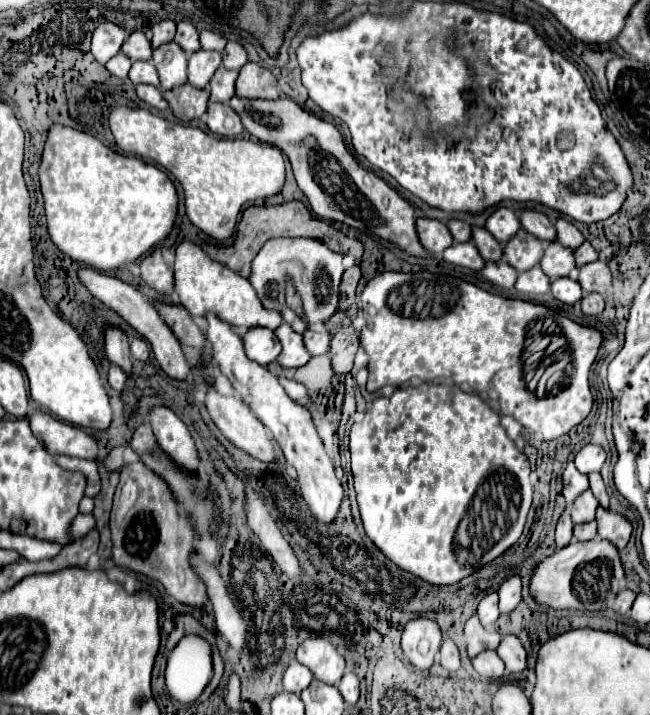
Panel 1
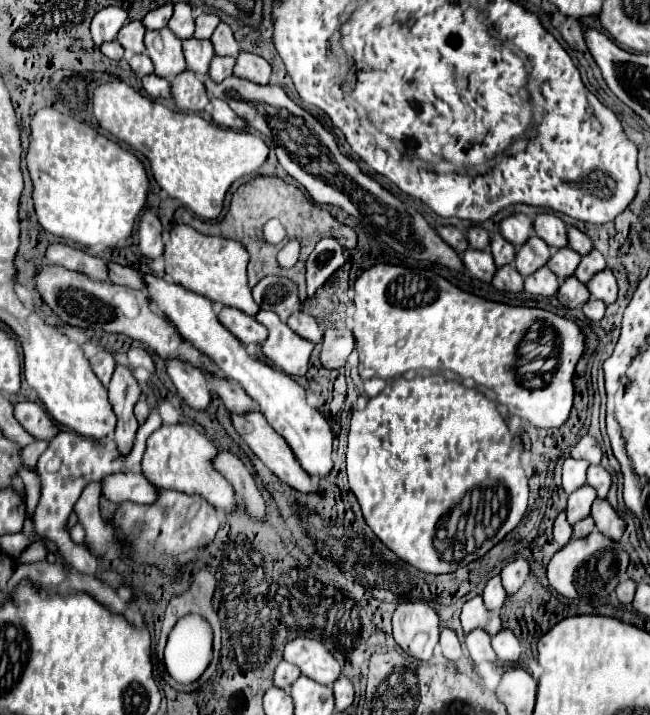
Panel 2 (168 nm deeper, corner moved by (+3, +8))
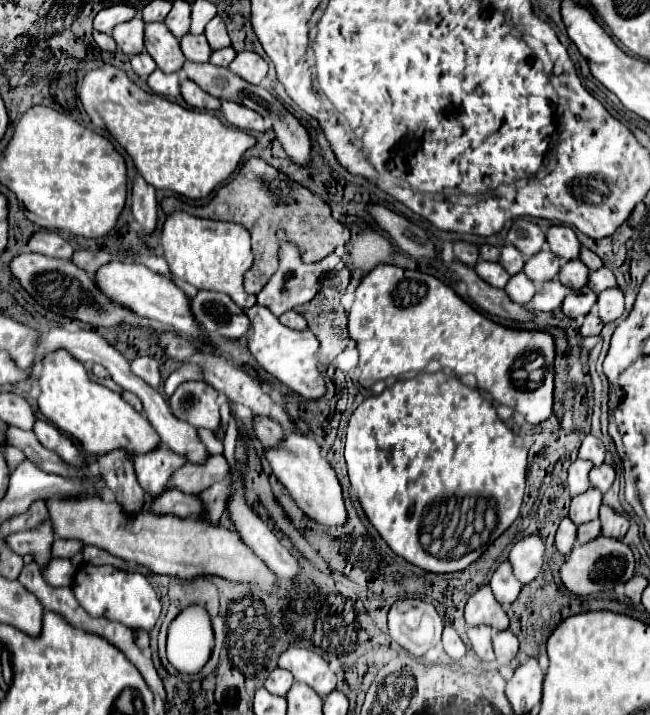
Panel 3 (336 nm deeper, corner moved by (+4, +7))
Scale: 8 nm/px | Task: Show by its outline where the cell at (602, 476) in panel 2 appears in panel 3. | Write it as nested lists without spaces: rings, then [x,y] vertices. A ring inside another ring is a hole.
[[[602,464],[602,466],[596,466],[590,470],[590,484],[598,490],[602,490],[602,494],[606,494],[614,482],[614,468],[608,466],[608,464]]]

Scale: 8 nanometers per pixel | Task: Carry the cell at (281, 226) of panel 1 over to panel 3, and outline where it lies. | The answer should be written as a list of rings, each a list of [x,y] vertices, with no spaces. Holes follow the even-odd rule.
[[[246,158],[238,174],[218,190],[212,202],[192,208],[192,204],[186,204],[176,196],[170,196],[162,200],[162,210],[166,216],[170,216],[176,210],[186,210],[194,216],[220,222],[236,222],[244,226],[252,236],[254,252],[254,266],[244,274],[244,288],[248,294],[258,294],[278,268],[278,230],[284,230],[286,240],[298,246],[300,256],[306,264],[312,264],[336,250],[342,250],[342,246],[346,246],[346,242],[350,240],[350,230],[332,218],[330,206],[324,200],[320,200],[310,190],[306,190],[298,182],[290,180],[286,174],[266,164],[262,158]]]

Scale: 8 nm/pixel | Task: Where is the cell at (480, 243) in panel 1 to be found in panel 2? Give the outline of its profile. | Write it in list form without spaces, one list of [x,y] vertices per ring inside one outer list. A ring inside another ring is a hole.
[[[495,233],[495,237],[491,239],[491,253],[495,257],[495,265],[505,267],[505,265],[511,265],[515,261],[517,249],[509,241],[505,241],[499,233]]]

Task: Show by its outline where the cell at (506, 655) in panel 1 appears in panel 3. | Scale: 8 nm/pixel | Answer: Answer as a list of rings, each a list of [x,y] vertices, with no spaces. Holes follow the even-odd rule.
[[[510,630],[494,634],[494,652],[500,664],[510,664],[518,652],[518,638]]]

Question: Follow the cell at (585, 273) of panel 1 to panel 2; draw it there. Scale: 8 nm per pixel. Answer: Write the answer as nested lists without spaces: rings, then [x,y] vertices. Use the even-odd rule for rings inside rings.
[[[605,269],[605,273],[597,273],[597,277],[593,277],[587,287],[591,291],[591,297],[603,301],[605,305],[617,301],[617,281],[609,269]]]

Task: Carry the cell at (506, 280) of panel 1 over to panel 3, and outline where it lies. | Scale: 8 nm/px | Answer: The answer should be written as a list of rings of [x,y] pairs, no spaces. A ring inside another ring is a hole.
[[[520,272],[508,280],[504,290],[516,304],[528,304],[536,292],[536,286],[532,280],[528,280],[528,276],[524,272]]]

